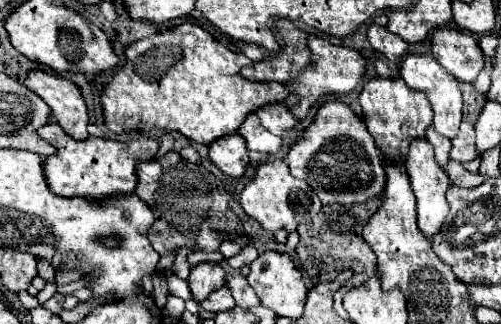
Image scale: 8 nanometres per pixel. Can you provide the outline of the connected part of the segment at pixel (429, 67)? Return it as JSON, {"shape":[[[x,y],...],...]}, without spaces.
{"shape":[[[405,54],[405,60],[401,64],[401,76],[407,82],[407,86],[411,90],[421,90],[427,94],[431,106],[433,106],[433,126],[439,134],[447,136],[447,138],[455,138],[455,134],[459,132],[459,124],[461,124],[461,90],[459,90],[459,82],[455,82],[451,78],[451,74],[447,74],[443,70],[443,66],[439,66],[439,62],[435,62],[435,58],[431,58],[429,54]]]}

